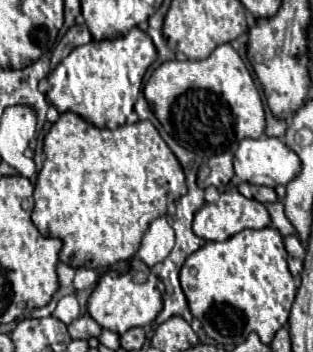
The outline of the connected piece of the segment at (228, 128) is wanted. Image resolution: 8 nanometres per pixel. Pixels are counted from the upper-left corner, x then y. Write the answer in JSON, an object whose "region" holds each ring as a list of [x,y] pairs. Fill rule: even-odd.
{"region":[[[219,45],[207,59],[201,61],[165,61],[159,65],[149,81],[143,87],[143,95],[147,103],[151,103],[151,109],[155,117],[161,121],[163,129],[185,149],[191,149],[199,157],[211,157],[217,153],[229,151],[231,155],[237,151],[239,141],[245,137],[257,139],[265,131],[265,111],[259,97],[259,91],[251,79],[249,69],[245,67],[239,53],[229,45]]]}

